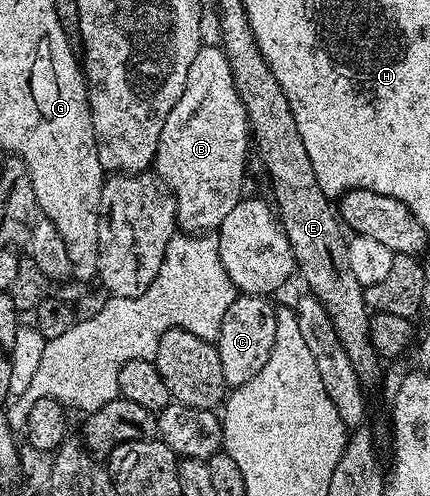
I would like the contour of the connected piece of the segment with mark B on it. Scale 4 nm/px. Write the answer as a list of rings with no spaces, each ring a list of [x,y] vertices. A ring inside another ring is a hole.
[[[203,44],[196,59],[192,59],[192,67],[188,67],[184,91],[176,107],[172,107],[172,115],[168,115],[164,123],[152,166],[159,182],[173,197],[177,224],[181,228],[183,225],[187,234],[206,235],[217,230],[218,225],[224,223],[226,216],[232,212],[232,207],[236,207],[236,203],[242,200],[242,184],[246,181],[246,156],[249,153],[252,153],[252,130],[246,119],[246,108],[232,79],[232,67],[217,44]]]

